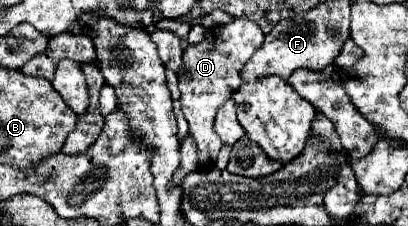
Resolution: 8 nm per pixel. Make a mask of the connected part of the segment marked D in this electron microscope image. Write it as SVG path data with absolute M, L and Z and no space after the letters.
M233 19L225 25L215 25L205 31L203 41L189 45L183 53L185 73L179 75L179 89L181 89L181 109L185 119L189 121L189 133L197 144L200 161L215 161L221 141L219 135L213 131L213 119L217 109L237 91L241 85L241 69L251 59L255 49L263 43L263 31L255 21Z

